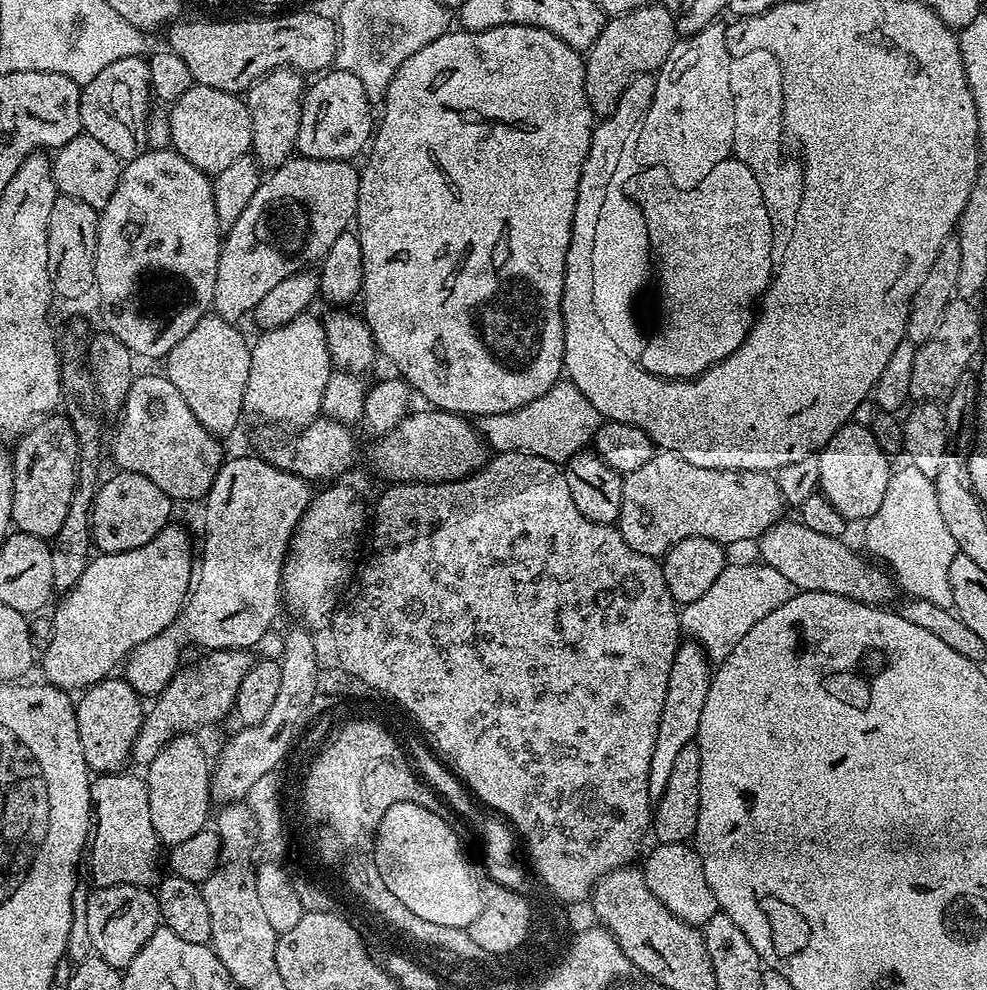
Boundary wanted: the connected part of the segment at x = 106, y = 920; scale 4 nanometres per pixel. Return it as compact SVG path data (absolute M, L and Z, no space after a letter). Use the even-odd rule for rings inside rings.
M138 886L92 888L88 893L86 913L87 931L90 933L90 946L93 953L101 956L106 962L110 962L110 966L121 970L127 968L130 962L134 962L134 954L138 954L138 950L146 946L146 942L150 940L150 934L154 934L154 930L162 924L156 893L152 888L139 888Z

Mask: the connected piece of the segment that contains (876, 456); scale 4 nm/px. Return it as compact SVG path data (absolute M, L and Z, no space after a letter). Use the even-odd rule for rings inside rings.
M855 422L844 424L838 430L838 434L834 434L834 438L830 438L830 442L826 442L826 446L820 449L815 459L820 475L819 491L832 503L834 510L842 514L844 520L867 522L874 514L878 514L878 506L882 506L882 498L886 494L886 486L890 482L894 468L893 465L888 465L890 456L878 444L869 425Z

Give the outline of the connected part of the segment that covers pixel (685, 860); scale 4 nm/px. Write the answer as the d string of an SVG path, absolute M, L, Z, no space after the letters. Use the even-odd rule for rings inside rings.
M657 843L656 849L643 857L642 871L646 878L646 886L682 922L703 926L714 918L718 911L714 890L710 890L710 882L706 882L706 870L702 870L702 858L698 858L695 847L688 844L662 844Z

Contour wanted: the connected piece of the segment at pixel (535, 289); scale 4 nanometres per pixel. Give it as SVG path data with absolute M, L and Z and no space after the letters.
M507 24L506 26L494 26L490 30L481 32L465 32L463 30L449 30L443 32L430 46L422 46L418 54L410 54L402 66L394 74L390 82L388 92L385 94L382 107L384 117L379 117L378 127L370 141L370 151L367 153L368 161L360 172L360 185L358 186L358 206L354 231L360 237L362 246L362 266L364 267L364 287L362 289L362 301L364 309L362 315L364 321L370 326L372 336L376 340L379 355L384 356L397 368L399 375L408 383L409 389L416 392L424 400L429 400L433 409L442 412L454 412L457 416L465 418L479 418L490 414L504 414L513 412L546 394L550 386L554 386L561 379L564 370L564 319L562 318L562 290L564 289L564 263L566 262L566 250L570 246L570 234L574 222L574 206L578 198L578 182L582 174L582 166L586 162L586 154L592 145L592 130L594 127L594 113L586 98L586 70L584 69L585 57L577 49L571 48L558 34L550 34L550 30L542 30L538 26L526 26L525 24Z

